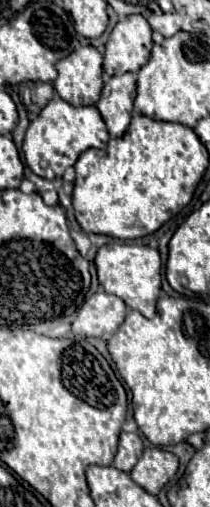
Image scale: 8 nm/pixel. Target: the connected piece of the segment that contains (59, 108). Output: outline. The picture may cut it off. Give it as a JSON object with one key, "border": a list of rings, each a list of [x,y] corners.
{"border":[[[53,97],[37,115],[37,119],[31,121],[25,141],[23,141],[23,153],[25,161],[31,167],[31,171],[39,177],[45,179],[55,179],[61,177],[63,171],[71,165],[75,165],[77,157],[95,147],[95,149],[105,149],[109,141],[107,127],[101,119],[101,113],[97,111],[95,105],[85,105],[85,107],[75,107],[61,97]]]}

